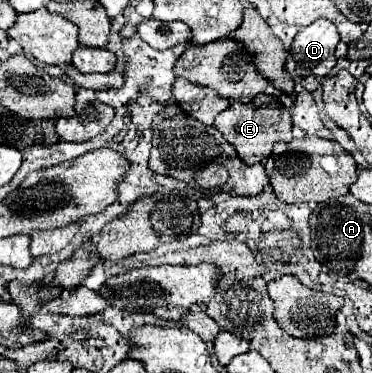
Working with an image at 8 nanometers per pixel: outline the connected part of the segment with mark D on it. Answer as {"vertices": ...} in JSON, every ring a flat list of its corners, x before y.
{"vertices":[[317,19,315,23,303,27,291,43,291,57,295,61,297,75,329,75,337,61,337,43,339,33,327,19]]}

